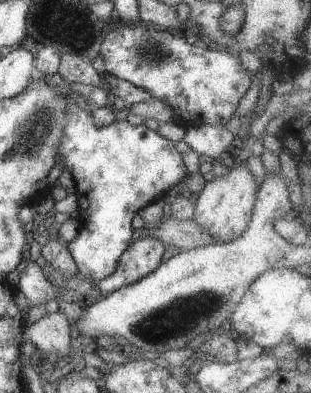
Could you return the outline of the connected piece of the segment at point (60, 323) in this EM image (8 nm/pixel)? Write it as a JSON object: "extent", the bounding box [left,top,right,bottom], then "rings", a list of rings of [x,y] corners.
{"extent":[23,310,75,358],"rings":[[[56,310],[46,313],[36,323],[25,326],[23,339],[32,341],[37,349],[45,353],[55,352],[61,358],[70,356],[75,334],[66,316]]]}

